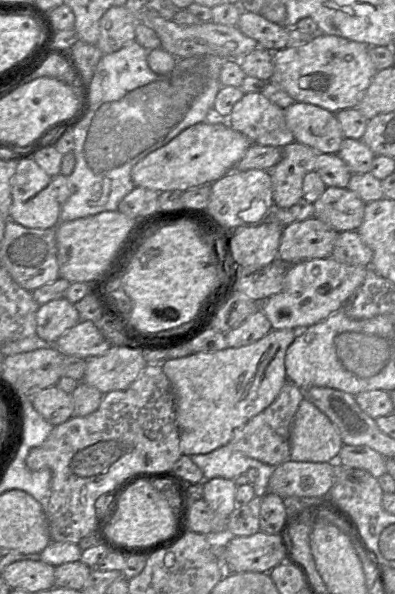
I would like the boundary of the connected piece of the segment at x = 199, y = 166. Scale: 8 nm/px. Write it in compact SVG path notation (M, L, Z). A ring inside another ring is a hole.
M201 122L183 130L165 146L151 152L131 170L131 179L136 187L158 193L165 191L184 192L193 187L211 185L227 173L234 171L251 142L227 122L211 124Z

